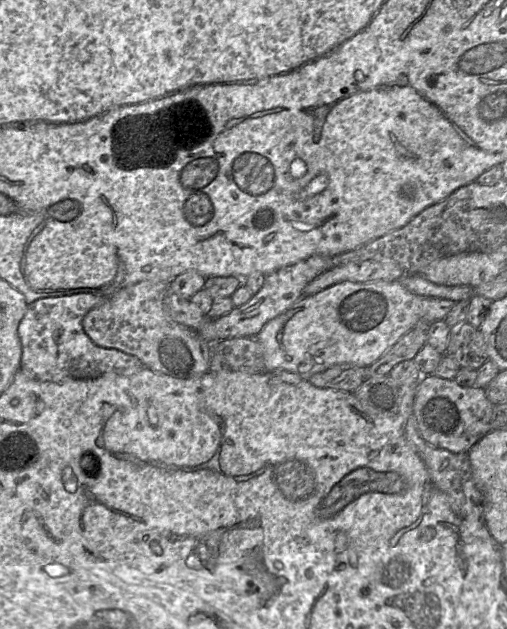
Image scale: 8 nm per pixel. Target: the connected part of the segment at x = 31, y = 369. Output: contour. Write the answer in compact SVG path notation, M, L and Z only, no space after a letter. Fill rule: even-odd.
M79 293L30 302L18 327L22 347L21 372L39 381L59 383L72 379L132 374L146 368L137 357L98 346L85 333L83 318L107 298L93 293Z

